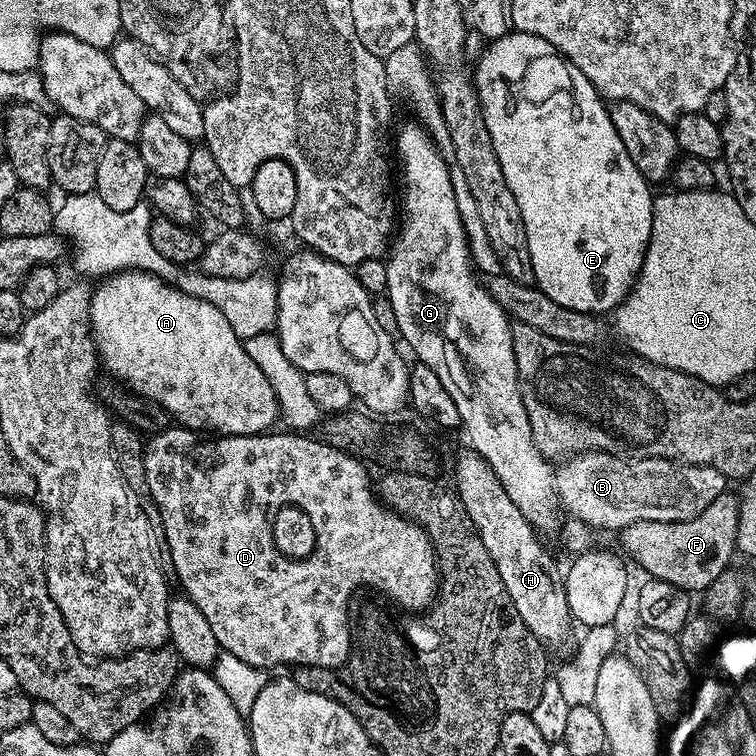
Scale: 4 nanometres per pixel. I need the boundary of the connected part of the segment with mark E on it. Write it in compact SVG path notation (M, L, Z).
M509 30L504 36L491 41L488 49L480 56L480 61L474 64L474 83L480 105L484 107L486 130L490 130L490 138L494 142L494 150L498 154L498 162L502 166L502 174L506 178L506 186L510 186L510 194L514 194L514 202L518 202L518 210L522 214L522 222L526 226L530 258L534 266L535 287L546 294L546 298L554 298L558 306L567 306L569 310L590 312L593 314L611 313L622 304L628 296L628 291L636 283L636 276L642 270L642 262L646 258L646 250L650 242L652 229L653 189L644 175L634 166L626 146L622 146L622 138L618 138L618 130L614 130L614 122L609 105L596 87L560 53L546 38L538 38L534 34Z

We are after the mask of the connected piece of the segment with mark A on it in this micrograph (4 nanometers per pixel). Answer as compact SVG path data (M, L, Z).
M144 271L114 272L105 275L97 284L100 285L94 288L90 327L99 363L109 377L133 394L145 396L163 406L177 425L201 434L259 436L280 420L278 398L274 398L270 381L262 370L258 370L250 354L246 354L244 341L234 334L233 327L226 322L218 307Z

